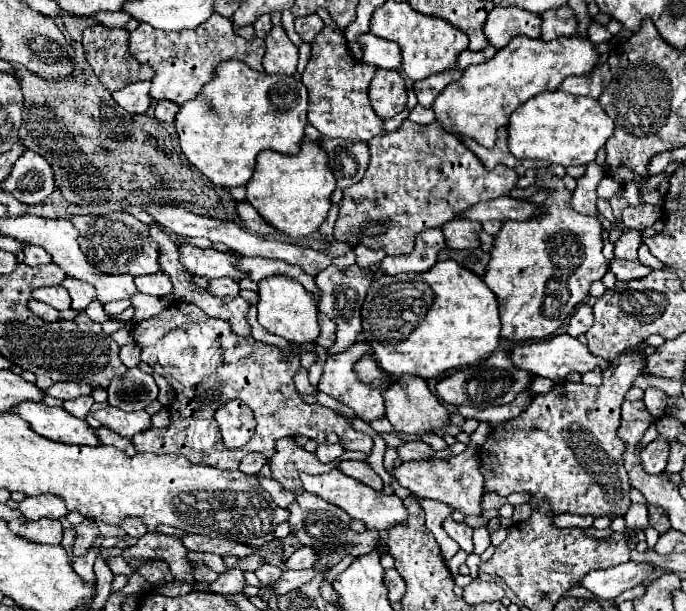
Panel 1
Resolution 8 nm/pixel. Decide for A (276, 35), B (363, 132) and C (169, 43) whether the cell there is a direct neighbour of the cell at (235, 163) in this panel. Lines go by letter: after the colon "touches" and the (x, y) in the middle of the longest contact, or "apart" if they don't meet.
A: touches (278, 73)
B: touches (308, 99)
C: touches (215, 72)

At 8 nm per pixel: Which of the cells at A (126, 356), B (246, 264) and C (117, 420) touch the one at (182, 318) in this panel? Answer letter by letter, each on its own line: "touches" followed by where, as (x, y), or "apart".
A: touches (140, 350)
B: apart
C: touches (139, 432)

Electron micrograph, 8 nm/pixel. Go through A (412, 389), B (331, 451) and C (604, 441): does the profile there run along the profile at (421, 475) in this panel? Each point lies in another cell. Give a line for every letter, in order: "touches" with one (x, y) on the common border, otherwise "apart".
A: apart
B: apart
C: touches (480, 471)

